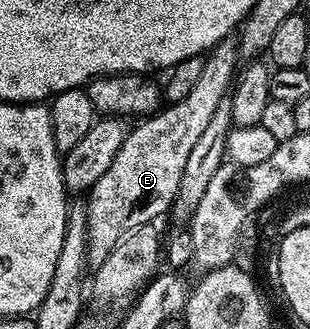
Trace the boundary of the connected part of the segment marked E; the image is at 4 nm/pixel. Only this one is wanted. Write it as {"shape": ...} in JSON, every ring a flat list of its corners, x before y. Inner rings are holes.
{"shape":[[230,36,223,40,220,40,213,49,210,49,208,54,204,57,204,64,202,73,199,74,199,79,195,82,195,87,192,89,186,98,181,99,177,103,166,105,163,109,155,112,152,116,146,117,143,121,140,121,138,127,132,127,129,131,129,136,124,140,123,146,119,148,119,153,116,154,115,159,111,162,110,169,107,170,107,173,103,174,102,178,99,178,99,182,95,184,93,188,90,189,86,204,88,206,88,263,90,269,97,269,105,262,105,260,109,257,109,254,113,252,113,248,117,246,117,244,126,237,126,235,130,234,134,228,142,227,145,224,154,223,158,221,158,217,166,214,172,209,172,205,175,197,177,196,179,182,182,181,183,178,183,169,187,166,188,155,191,154,192,147,195,146,195,143,199,142,199,137,205,130,207,130,207,125,211,122,211,115,215,114,215,110,218,109,219,102,221,100,226,99,232,84,234,83,237,69,235,70,237,64,239,65,239,55,240,55,240,47,239,42,236,37]]}

